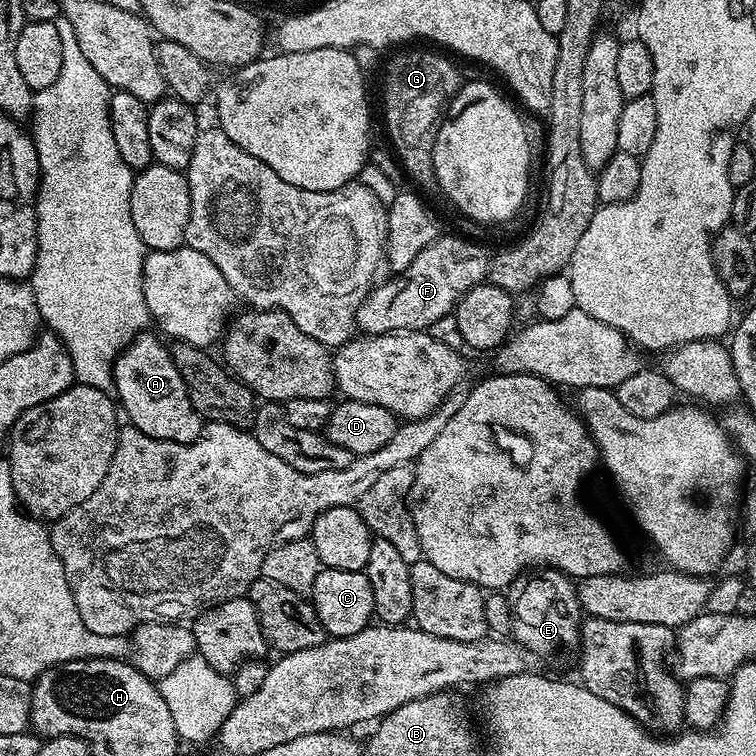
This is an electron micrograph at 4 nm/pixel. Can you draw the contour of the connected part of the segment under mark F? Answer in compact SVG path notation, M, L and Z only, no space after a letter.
M437 236L406 270L389 275L389 280L377 283L368 297L362 301L356 311L356 328L365 336L384 336L387 332L423 332L430 327L436 319L453 315L457 302L464 297L466 290L476 284L485 283L488 279L488 266L490 252L480 244L467 240L464 236Z

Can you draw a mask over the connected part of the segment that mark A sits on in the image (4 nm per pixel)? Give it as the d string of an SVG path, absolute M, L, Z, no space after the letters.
M145 330L120 351L112 367L114 396L123 415L124 412L128 415L127 423L142 430L142 434L150 434L150 438L162 438L166 442L193 444L200 437L205 421L201 420L198 410L194 410L190 394L186 394L186 382L182 382L182 374L178 374L178 366L174 366L169 345L164 345L163 342L165 343L155 331Z

